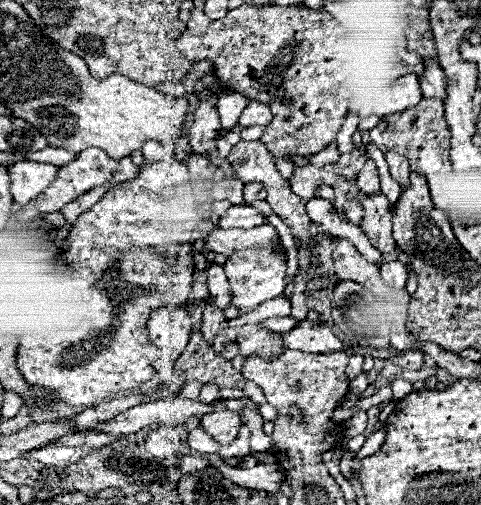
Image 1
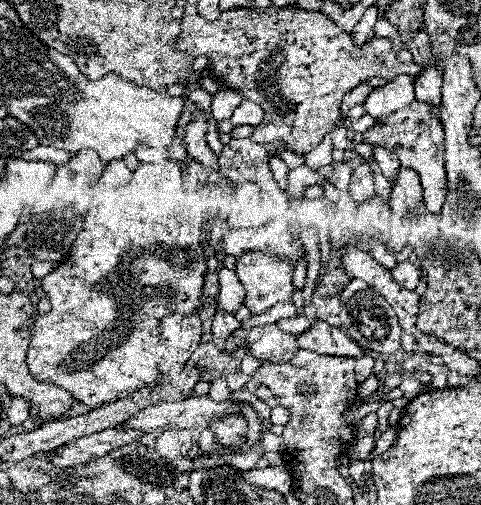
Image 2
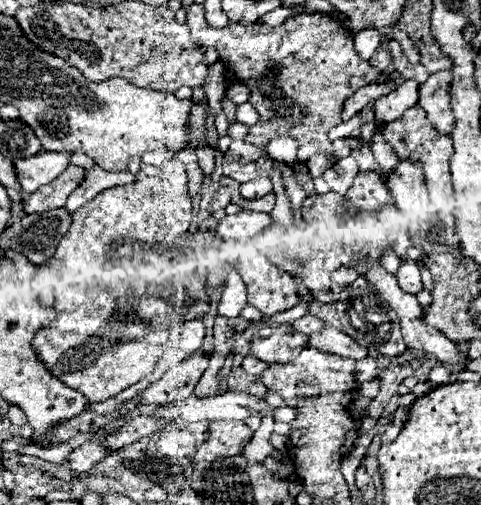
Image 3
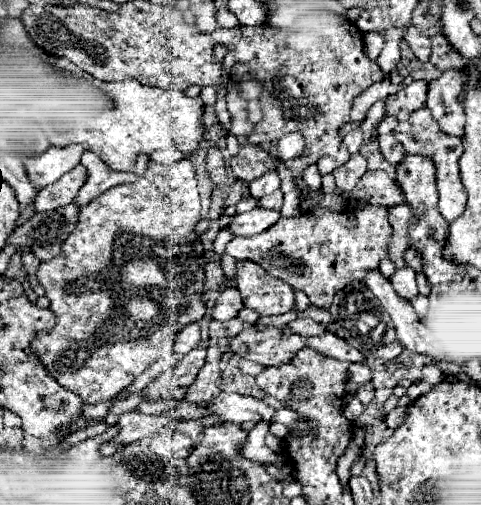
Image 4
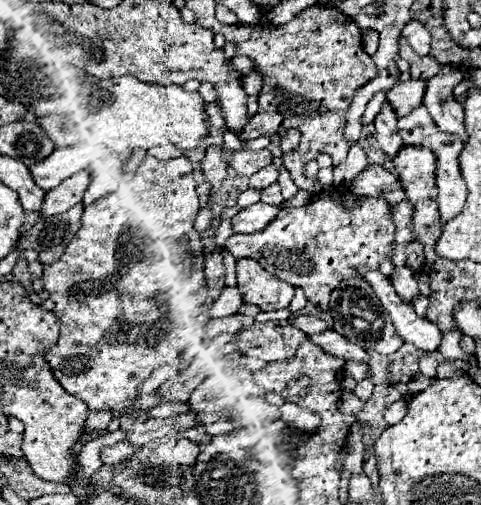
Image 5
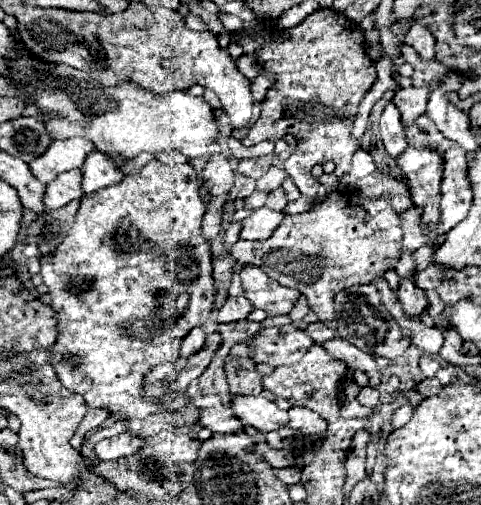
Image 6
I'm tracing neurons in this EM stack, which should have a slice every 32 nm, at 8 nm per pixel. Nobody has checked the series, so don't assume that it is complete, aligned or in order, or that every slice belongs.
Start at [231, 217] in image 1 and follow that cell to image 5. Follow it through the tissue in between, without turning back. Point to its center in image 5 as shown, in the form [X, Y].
[254, 220]

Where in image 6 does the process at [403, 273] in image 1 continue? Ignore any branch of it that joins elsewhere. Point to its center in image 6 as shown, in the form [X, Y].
[415, 303]

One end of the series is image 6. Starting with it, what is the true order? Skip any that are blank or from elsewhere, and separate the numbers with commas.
6, 5, 4, 3, 2, 1

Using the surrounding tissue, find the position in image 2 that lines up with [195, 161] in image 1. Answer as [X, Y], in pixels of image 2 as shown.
[186, 161]

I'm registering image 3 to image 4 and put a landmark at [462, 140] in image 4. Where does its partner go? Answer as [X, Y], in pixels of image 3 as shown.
[455, 141]

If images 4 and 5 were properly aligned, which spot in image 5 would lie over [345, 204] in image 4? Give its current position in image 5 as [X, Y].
[342, 199]

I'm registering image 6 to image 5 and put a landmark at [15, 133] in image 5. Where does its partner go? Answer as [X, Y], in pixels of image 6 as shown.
[12, 128]

